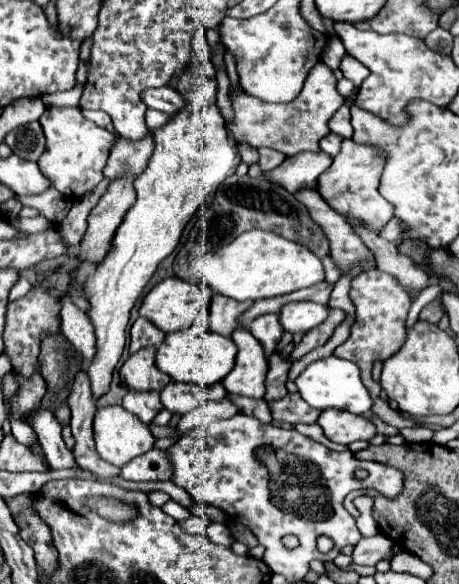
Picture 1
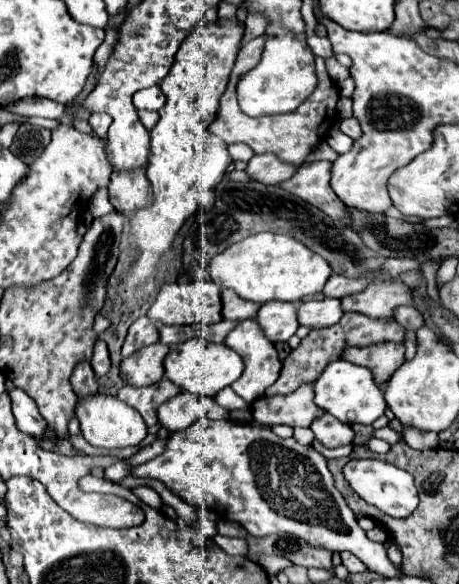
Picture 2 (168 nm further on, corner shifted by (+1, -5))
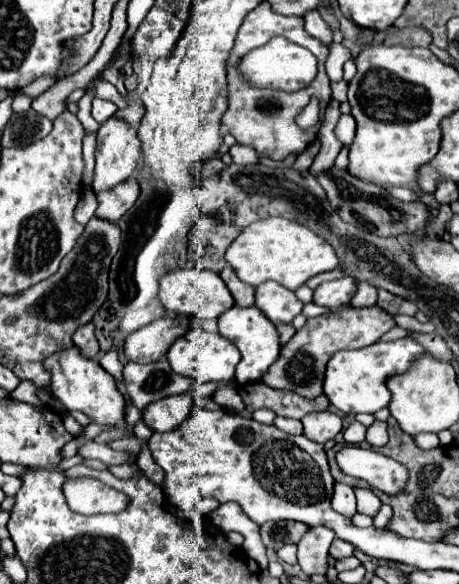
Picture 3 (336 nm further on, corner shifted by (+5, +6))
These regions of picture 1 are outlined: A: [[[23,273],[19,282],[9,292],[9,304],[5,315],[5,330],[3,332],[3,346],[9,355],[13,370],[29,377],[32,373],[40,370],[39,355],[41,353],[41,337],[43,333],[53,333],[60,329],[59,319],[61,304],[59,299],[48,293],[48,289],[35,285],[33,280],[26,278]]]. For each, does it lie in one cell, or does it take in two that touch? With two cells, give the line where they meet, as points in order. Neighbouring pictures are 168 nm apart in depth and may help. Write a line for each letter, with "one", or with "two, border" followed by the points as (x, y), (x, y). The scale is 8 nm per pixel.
A: two, border (35, 285), (21, 297), (9, 302)

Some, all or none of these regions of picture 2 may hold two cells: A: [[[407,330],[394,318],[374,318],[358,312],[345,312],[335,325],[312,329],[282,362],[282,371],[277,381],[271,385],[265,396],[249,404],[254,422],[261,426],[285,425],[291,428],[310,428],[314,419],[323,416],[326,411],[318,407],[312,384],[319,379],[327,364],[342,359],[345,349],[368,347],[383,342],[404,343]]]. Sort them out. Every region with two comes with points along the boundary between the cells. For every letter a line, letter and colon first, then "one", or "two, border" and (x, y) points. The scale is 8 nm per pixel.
A: two, border (311, 384), (300, 384), (288, 394), (265, 396)

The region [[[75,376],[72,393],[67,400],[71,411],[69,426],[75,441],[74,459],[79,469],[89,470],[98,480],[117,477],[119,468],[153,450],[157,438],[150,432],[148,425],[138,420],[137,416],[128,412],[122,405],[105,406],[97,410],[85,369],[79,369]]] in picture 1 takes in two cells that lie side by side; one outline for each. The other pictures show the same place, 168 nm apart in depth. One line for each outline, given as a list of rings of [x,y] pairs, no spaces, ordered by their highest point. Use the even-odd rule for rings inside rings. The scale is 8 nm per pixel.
[[[79,369],[75,376],[72,393],[67,400],[71,411],[69,426],[75,441],[74,459],[79,469],[89,470],[98,480],[117,477],[120,469],[99,457],[95,448],[93,421],[97,407],[95,400],[92,399],[91,386],[85,369]]]
[[[105,406],[96,411],[93,421],[95,448],[103,460],[111,462],[117,468],[123,468],[127,462],[141,457],[154,449],[156,439],[148,425],[138,420],[137,416],[120,406]]]

